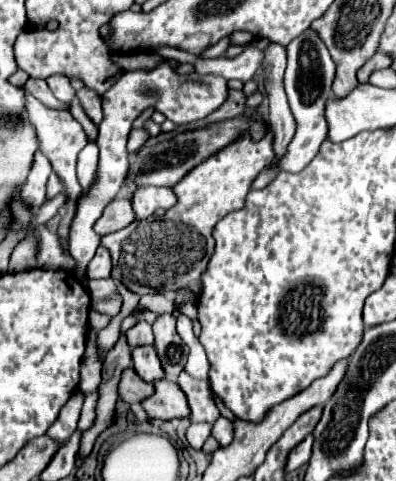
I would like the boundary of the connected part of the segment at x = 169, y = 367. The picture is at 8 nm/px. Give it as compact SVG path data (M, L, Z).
M167 313L159 315L159 319L153 323L153 333L155 333L155 349L163 363L167 379L175 381L177 373L183 371L189 355L189 347L181 341L181 337L175 331L175 317Z

